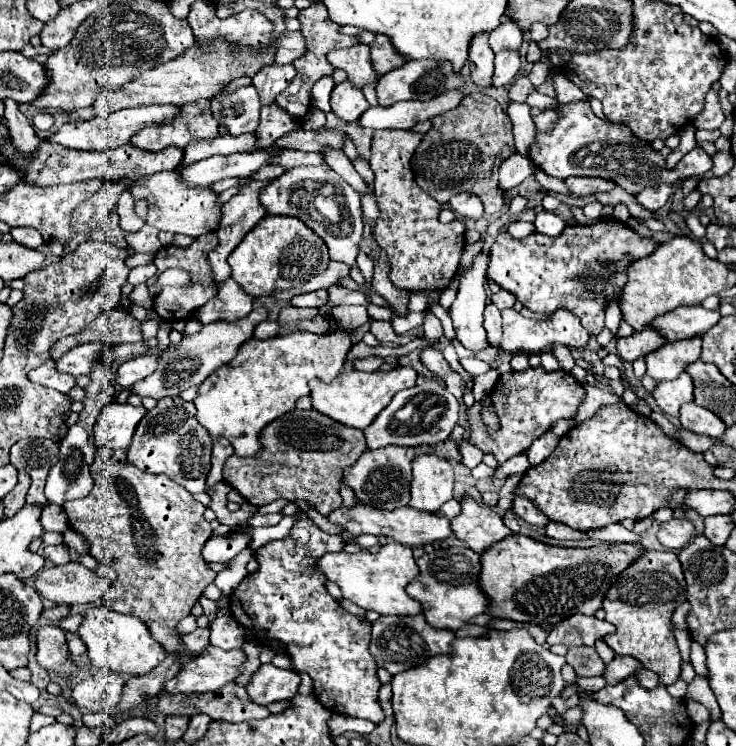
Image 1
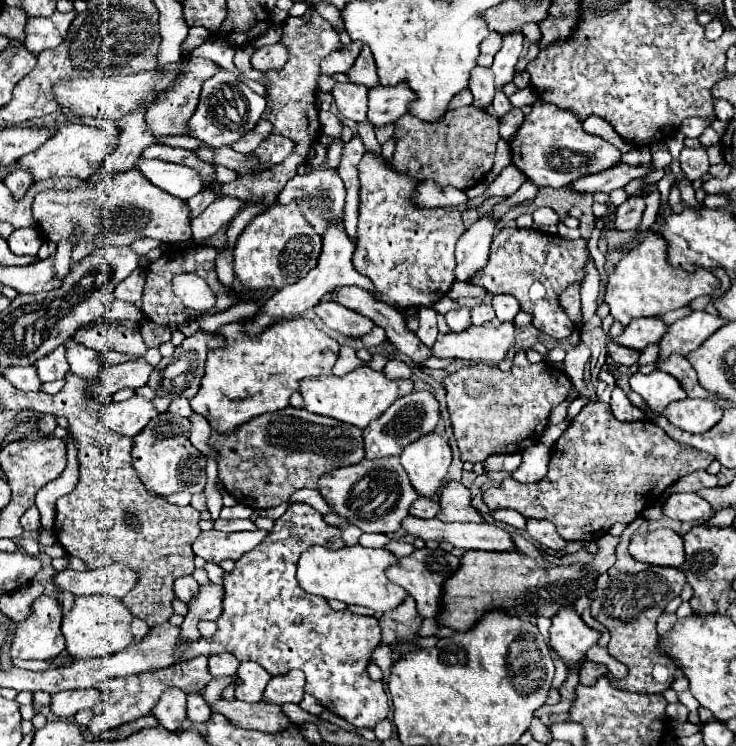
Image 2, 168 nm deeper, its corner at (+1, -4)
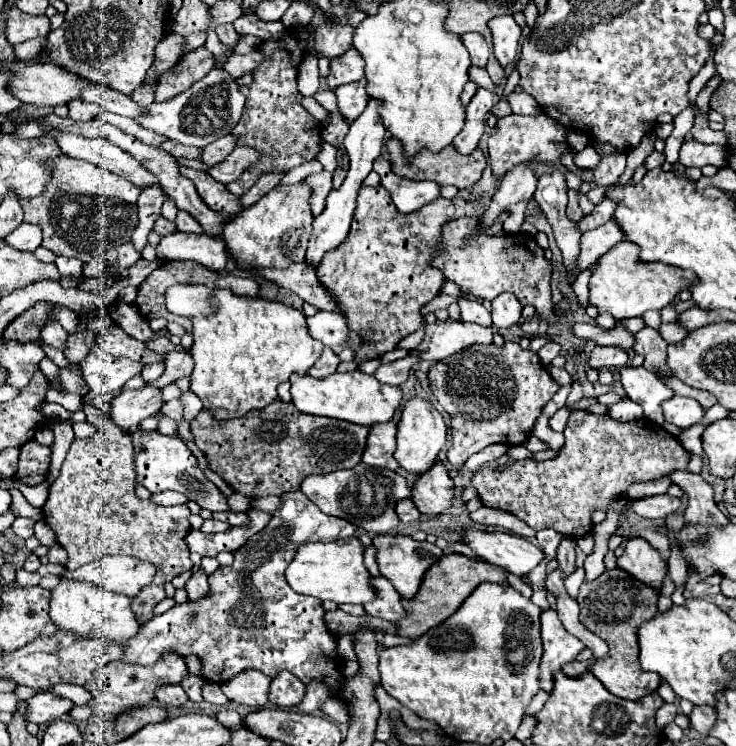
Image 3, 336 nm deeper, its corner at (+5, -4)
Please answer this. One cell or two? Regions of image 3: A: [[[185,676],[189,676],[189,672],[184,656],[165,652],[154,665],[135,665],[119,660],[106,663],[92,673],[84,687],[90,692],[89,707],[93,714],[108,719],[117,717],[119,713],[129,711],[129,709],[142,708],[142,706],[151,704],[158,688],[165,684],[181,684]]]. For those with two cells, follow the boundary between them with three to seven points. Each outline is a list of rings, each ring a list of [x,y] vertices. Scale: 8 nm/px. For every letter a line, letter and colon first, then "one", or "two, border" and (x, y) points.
A: one

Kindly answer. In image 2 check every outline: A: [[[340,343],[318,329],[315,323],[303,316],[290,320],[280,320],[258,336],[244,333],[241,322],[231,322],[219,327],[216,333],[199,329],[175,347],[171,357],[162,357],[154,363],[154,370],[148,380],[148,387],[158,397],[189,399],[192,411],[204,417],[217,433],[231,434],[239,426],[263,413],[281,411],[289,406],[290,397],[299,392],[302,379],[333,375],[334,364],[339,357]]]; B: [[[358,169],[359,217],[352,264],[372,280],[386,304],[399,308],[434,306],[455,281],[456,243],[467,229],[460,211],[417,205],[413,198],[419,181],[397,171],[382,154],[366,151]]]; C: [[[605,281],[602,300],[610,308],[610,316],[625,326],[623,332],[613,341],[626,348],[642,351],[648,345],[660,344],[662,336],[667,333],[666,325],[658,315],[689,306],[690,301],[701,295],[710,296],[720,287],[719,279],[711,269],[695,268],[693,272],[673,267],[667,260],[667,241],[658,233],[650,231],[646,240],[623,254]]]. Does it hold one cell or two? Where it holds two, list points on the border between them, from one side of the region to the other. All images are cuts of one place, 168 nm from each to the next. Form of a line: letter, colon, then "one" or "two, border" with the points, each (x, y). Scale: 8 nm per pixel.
A: two, border (217, 332), (226, 342), (221, 347), (213, 348), (206, 355), (199, 387), (189, 399)
B: one
C: two, border (657, 316), (637, 317), (625, 326)

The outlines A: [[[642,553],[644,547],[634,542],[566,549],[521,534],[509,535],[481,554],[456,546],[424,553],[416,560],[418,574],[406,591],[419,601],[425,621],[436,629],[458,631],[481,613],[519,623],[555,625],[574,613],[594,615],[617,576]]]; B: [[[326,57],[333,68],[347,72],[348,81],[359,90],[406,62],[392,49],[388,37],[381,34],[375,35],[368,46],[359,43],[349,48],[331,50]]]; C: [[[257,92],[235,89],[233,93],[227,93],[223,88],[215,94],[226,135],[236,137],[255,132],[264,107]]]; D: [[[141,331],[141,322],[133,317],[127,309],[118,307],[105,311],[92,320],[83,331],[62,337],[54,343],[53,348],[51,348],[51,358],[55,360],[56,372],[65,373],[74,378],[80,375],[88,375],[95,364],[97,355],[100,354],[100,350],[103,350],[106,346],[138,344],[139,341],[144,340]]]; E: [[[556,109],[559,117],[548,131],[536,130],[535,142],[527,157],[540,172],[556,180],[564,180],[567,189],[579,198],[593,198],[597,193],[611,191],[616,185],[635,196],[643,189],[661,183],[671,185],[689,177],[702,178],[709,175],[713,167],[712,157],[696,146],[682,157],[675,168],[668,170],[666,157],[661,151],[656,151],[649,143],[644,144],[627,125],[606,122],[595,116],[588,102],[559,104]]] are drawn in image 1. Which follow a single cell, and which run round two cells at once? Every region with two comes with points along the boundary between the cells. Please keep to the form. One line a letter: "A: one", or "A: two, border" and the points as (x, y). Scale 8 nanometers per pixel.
A: two, border (480, 554), (477, 584), (486, 600), (485, 612)
B: two, border (368, 45), (371, 67), (378, 75)
C: one
D: two, border (105, 346), (95, 342), (77, 343), (55, 360)
E: two, border (564, 180), (568, 176), (574, 175), (599, 176), (610, 179), (616, 184)

